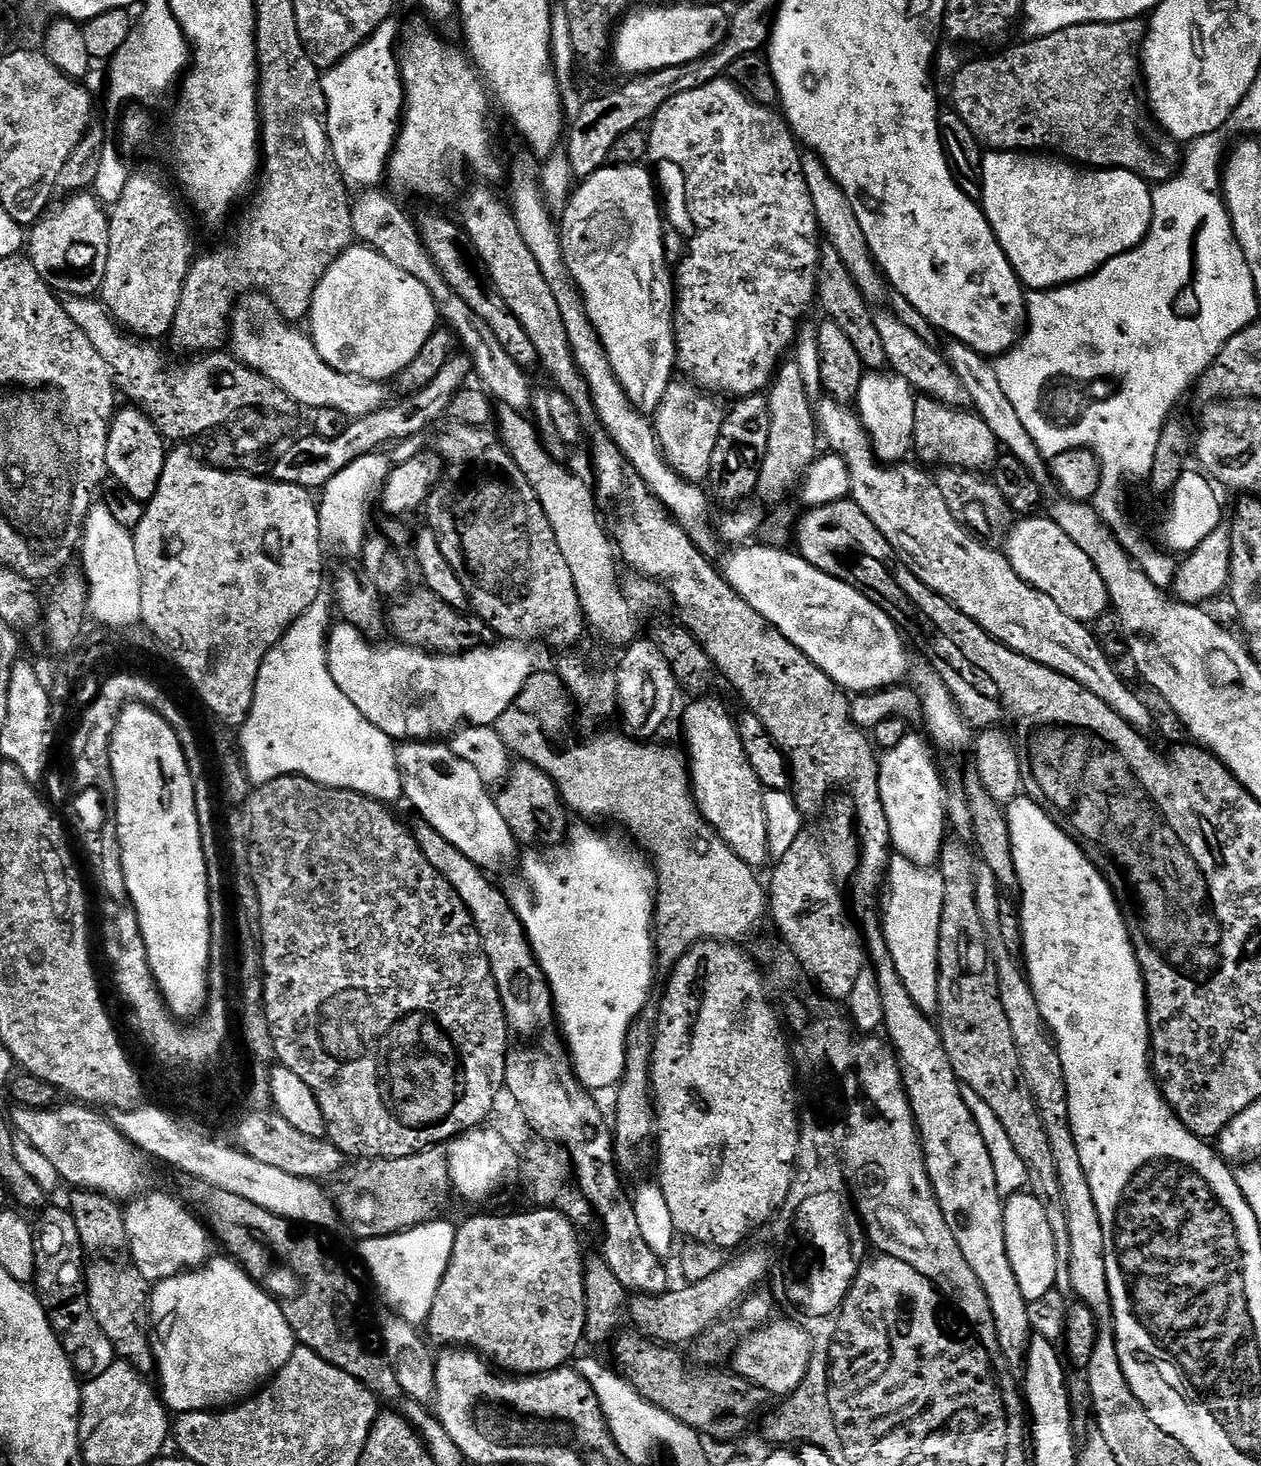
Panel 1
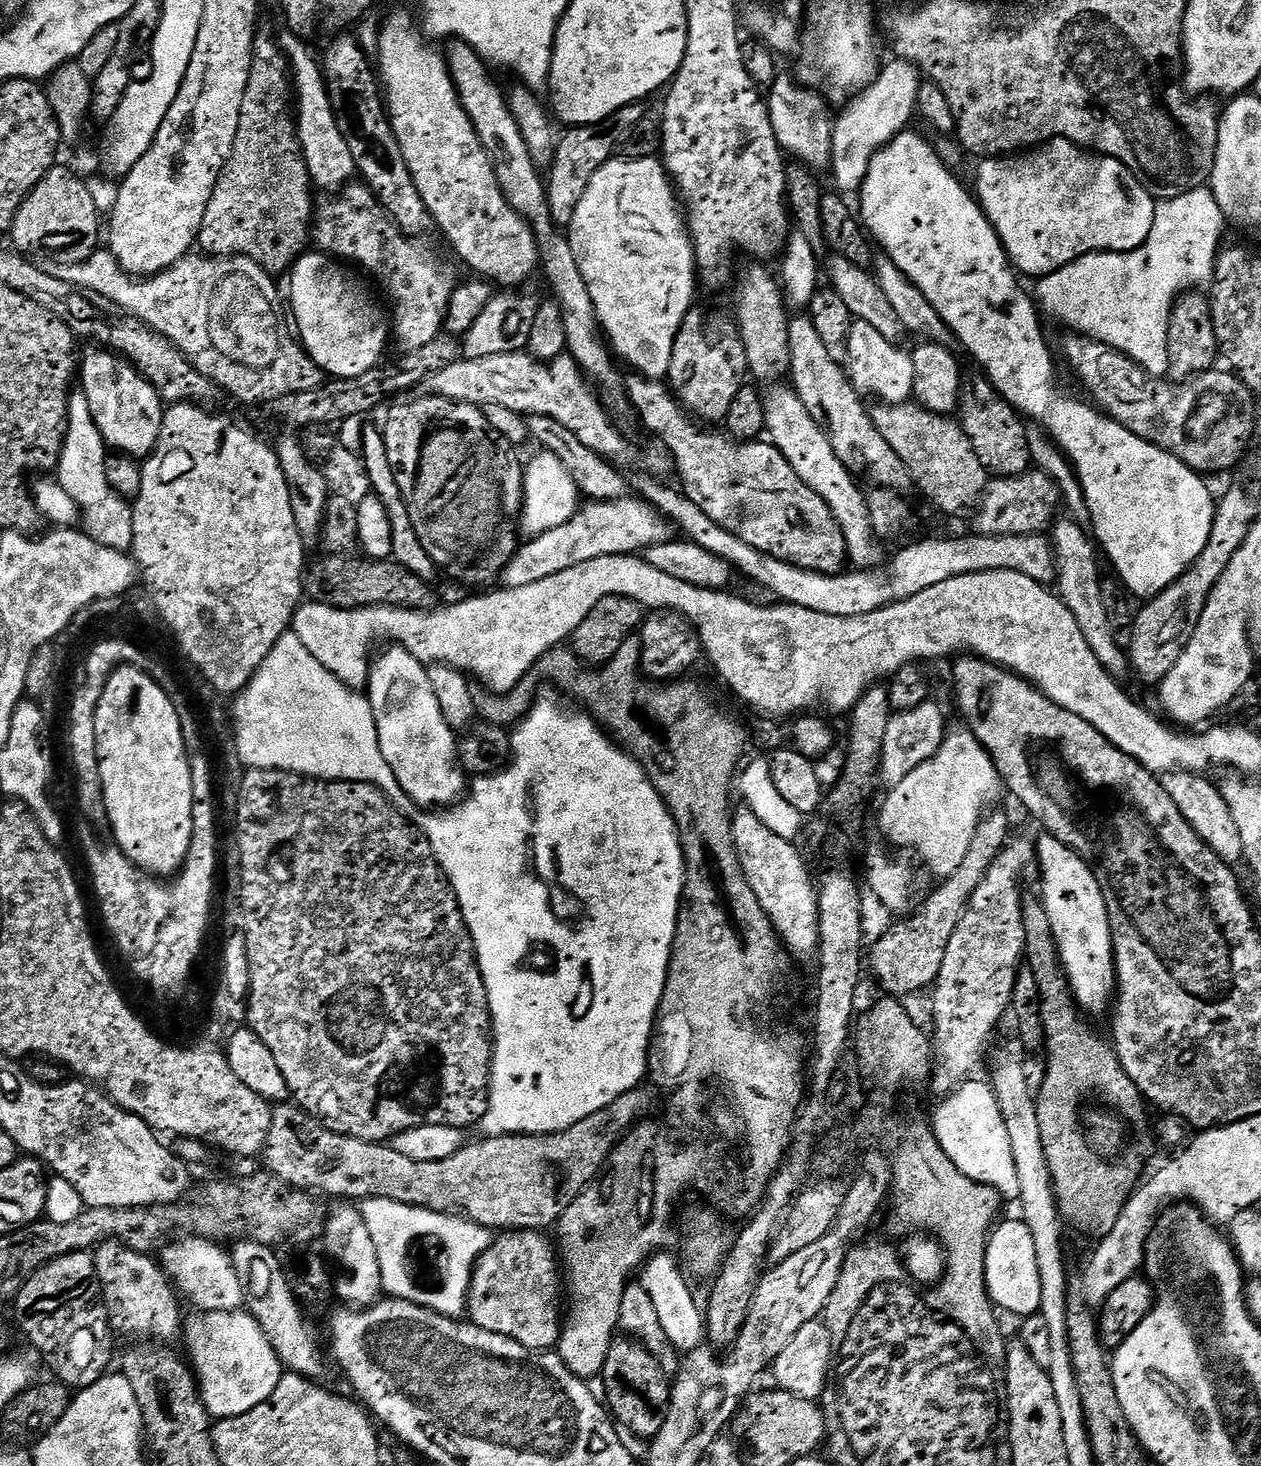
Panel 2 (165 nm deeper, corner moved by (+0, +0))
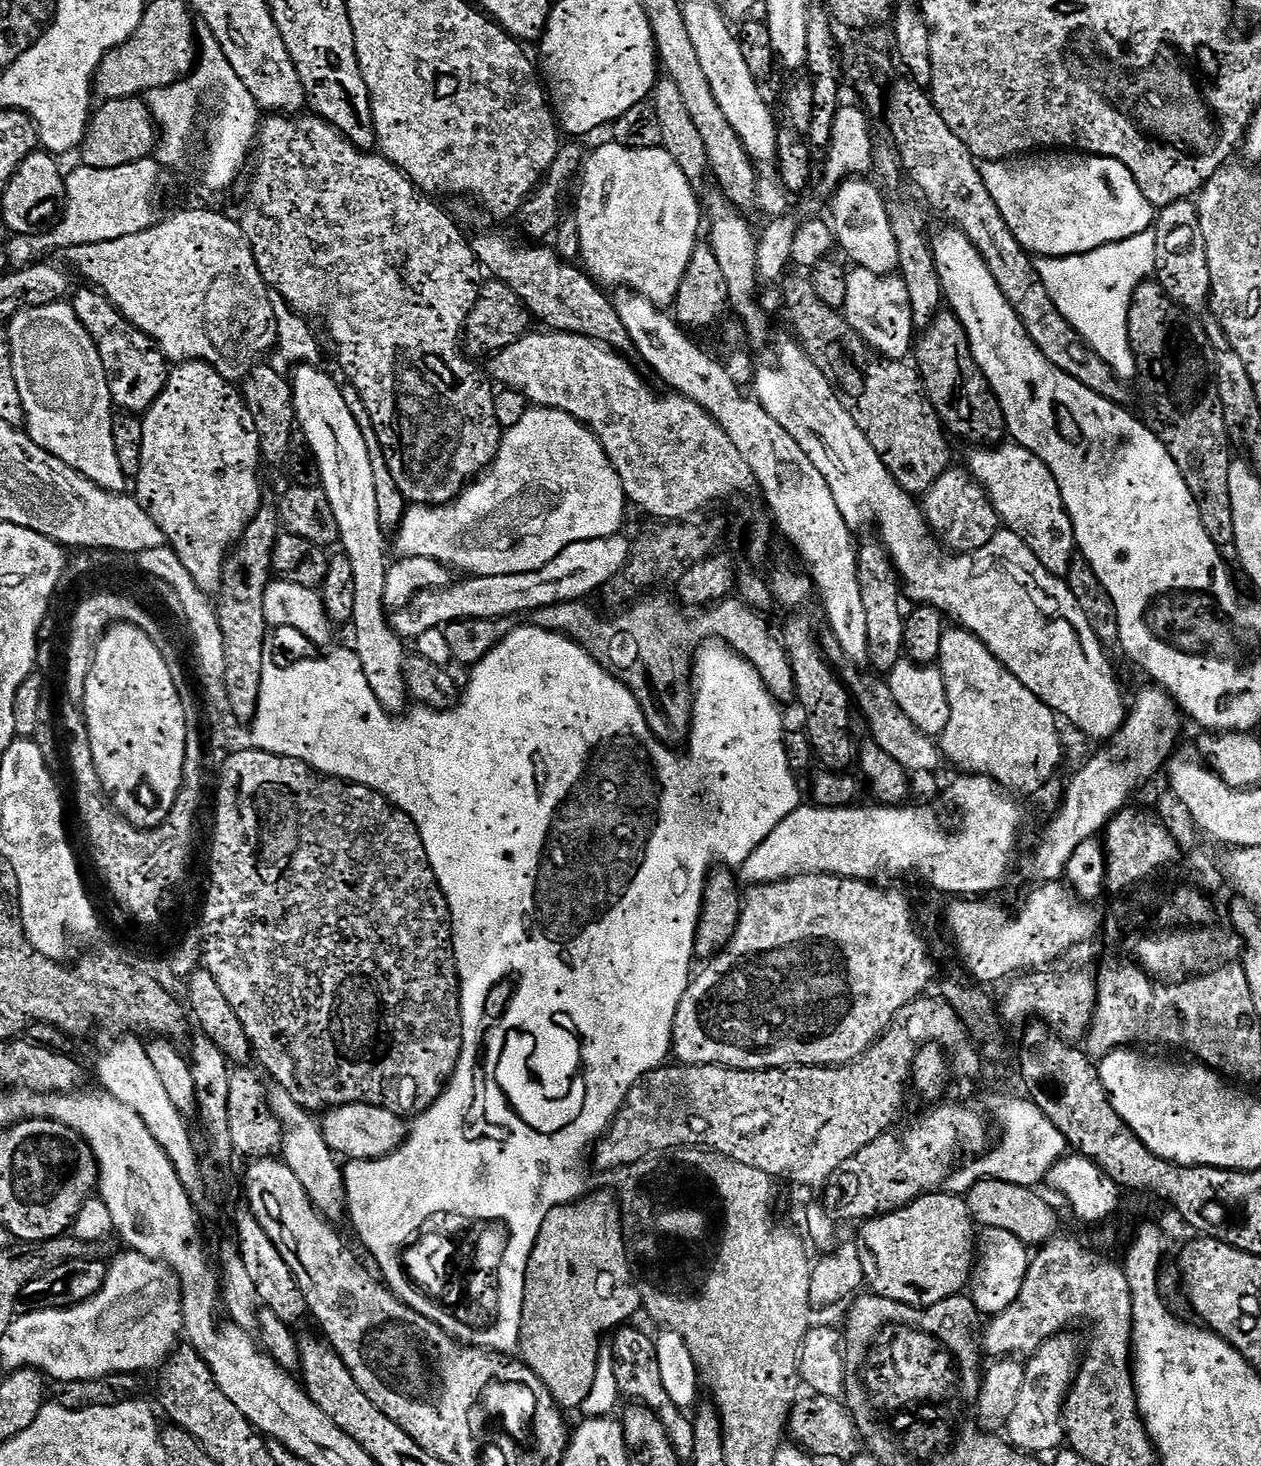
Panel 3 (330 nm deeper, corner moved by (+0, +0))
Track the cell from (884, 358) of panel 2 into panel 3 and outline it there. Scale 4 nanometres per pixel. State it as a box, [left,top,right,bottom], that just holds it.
[842,268,916,360]

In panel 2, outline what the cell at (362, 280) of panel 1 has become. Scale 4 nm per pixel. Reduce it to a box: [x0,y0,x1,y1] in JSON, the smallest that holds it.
[290,250,390,381]

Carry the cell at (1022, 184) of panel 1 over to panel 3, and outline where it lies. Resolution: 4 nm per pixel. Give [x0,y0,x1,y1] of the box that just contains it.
[980,150,1157,258]

